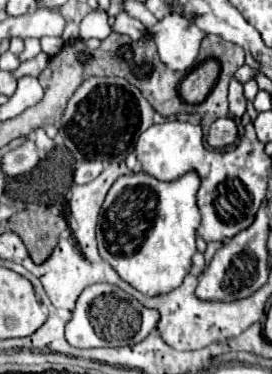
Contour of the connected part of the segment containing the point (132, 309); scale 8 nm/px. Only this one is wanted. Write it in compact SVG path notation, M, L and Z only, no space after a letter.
M97 283L87 287L75 305L73 317L65 327L65 339L71 347L121 347L141 343L159 323L155 309L143 307L137 299L115 285Z

